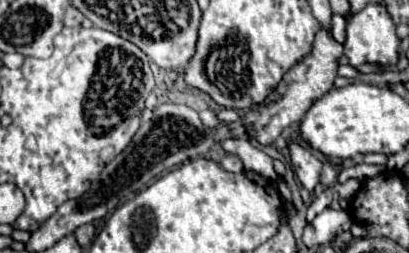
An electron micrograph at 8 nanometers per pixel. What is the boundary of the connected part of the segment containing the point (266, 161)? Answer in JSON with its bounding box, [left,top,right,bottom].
[220,138,278,180]

